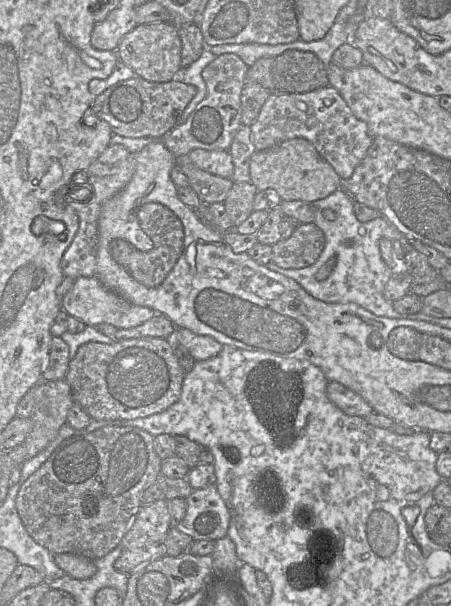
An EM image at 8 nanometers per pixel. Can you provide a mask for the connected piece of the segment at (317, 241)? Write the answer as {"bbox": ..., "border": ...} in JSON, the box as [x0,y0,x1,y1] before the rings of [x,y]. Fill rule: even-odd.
{"bbox":[272,222,325,268],"border":[[[314,222],[298,224],[289,238],[272,246],[272,261],[281,268],[305,268],[318,260],[324,246],[325,235]]]}

